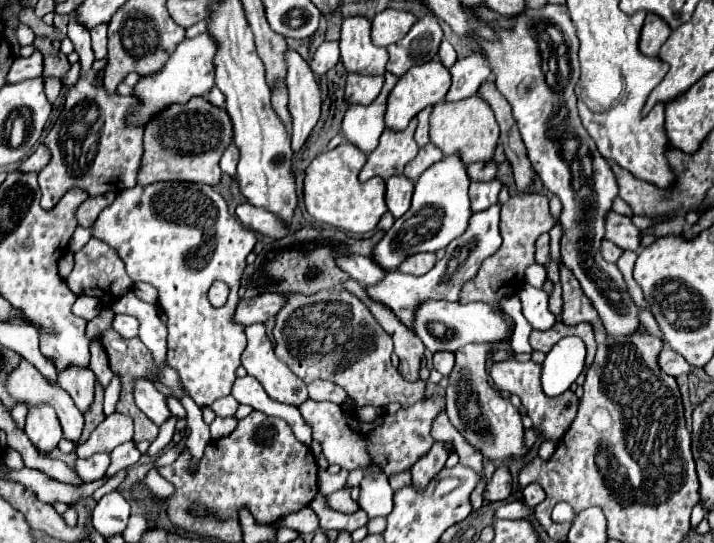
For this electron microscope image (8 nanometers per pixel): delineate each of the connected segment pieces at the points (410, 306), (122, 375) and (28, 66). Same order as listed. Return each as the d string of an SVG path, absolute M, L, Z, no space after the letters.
M495 203L489 209L471 215L469 227L465 229L465 233L447 245L445 257L441 261L437 261L435 267L427 275L415 277L415 275L407 275L401 271L393 271L381 283L375 283L373 287L365 287L365 293L369 295L369 299L379 301L381 305L385 305L393 313L397 313L397 319L401 319L401 323L405 323L405 327L409 327L409 331L413 331L413 311L417 311L417 303L425 303L429 299L459 301L461 287L469 279L473 279L473 275L477 275L481 263L499 249L499 245L501 245L499 211L501 211L501 207Z
M107 329L99 335L103 347L105 347L105 353L107 353L107 359L109 359L109 367L111 371L121 379L121 395L119 395L119 401L117 401L117 407L115 411L117 413L125 413L133 419L135 423L135 437L133 441L155 441L157 439L157 433L159 429L153 425L151 419L147 419L147 415L133 403L133 383L137 379L149 379L149 381L159 381L159 367L155 367L153 363L153 357L149 355L149 349L141 343L141 339L121 339L121 335L117 335L113 329Z
M35 51L31 57L23 59L23 57L17 57L9 69L9 75L7 75L7 85L11 83L19 83L19 81L25 81L25 79L35 79L35 77L41 77L43 73L43 57L39 51Z

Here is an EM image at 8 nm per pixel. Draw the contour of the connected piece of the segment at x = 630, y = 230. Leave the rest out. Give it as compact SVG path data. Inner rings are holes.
M609 213L605 223L605 239L617 243L617 247L627 251L637 251L641 245L641 229L637 229L629 217L619 213Z

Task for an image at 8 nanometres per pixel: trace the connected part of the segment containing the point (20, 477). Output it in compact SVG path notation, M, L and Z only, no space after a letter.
M23 467L19 471L7 469L5 477L13 479L13 481L19 481L25 487L33 489L37 499L41 499L43 503L49 503L49 505L55 505L55 503L67 503L67 505L79 503L81 499L87 499L97 487L103 486L108 481L108 478L104 476L97 481L85 483L81 487L73 487L73 485L59 483L55 479L49 479L43 473L33 471L33 469L27 467Z

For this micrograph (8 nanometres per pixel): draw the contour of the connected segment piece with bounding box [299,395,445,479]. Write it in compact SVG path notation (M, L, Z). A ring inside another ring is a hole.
M429 397L423 401L413 403L407 409L399 409L393 415L383 415L371 423L355 419L355 415L343 411L335 403L317 403L313 399L305 401L301 407L301 417L305 423L317 423L319 427L313 433L313 439L321 443L323 455L327 457L329 463L341 465L341 469L353 471L357 467L363 469L363 475L369 475L371 467L377 465L387 479L391 475L409 471L421 455L427 455L427 451L433 447L435 439L431 437L431 425L433 419L445 411L445 397ZM351 423L359 423L359 433L351 429Z

